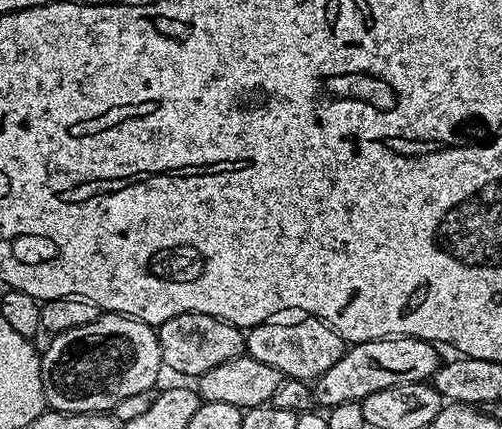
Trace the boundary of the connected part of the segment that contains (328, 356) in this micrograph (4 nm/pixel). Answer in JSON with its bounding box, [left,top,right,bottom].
[246,310,346,382]

